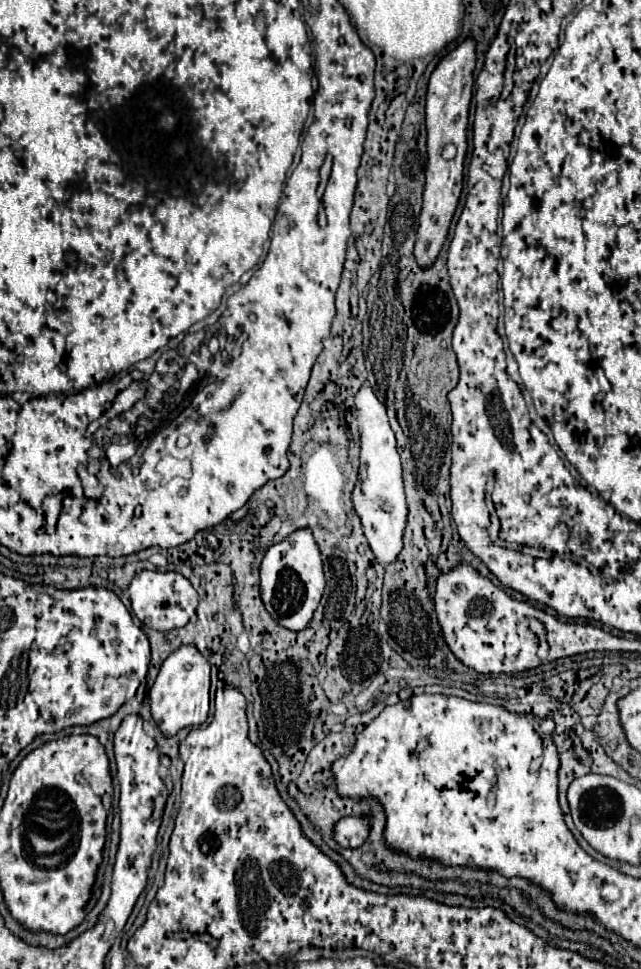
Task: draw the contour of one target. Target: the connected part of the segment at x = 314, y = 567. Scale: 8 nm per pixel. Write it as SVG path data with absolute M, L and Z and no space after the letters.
M299 528L273 544L261 562L261 596L267 612L289 630L303 630L325 590L325 574L319 546L309 528Z

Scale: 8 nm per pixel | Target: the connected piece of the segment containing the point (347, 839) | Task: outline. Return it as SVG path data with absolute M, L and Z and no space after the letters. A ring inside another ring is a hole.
M347 816L341 818L335 826L335 840L343 846L343 848L359 848L367 836L369 836L369 818L355 818L355 816Z

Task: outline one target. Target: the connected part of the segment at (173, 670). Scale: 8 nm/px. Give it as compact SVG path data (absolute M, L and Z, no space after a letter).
M181 646L165 658L149 690L151 714L165 736L175 736L185 726L197 726L209 714L209 662L195 646Z

